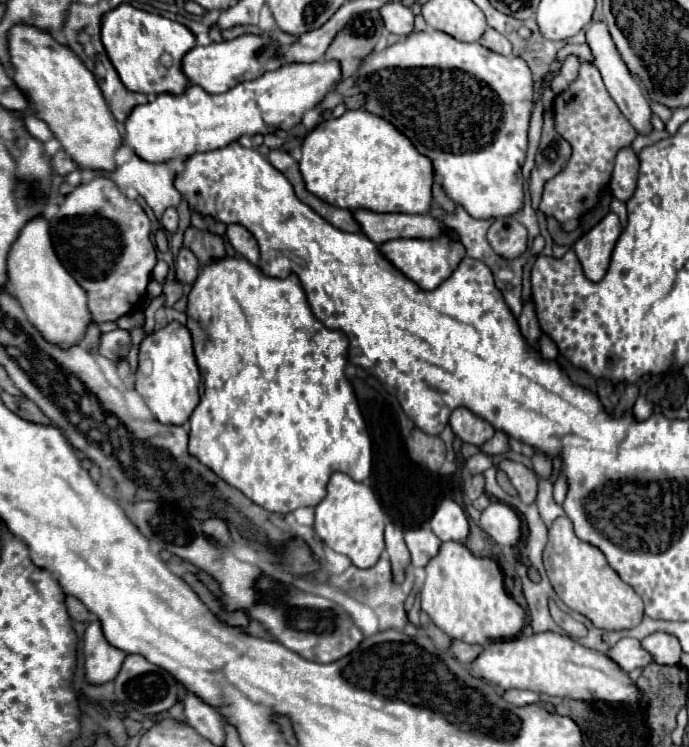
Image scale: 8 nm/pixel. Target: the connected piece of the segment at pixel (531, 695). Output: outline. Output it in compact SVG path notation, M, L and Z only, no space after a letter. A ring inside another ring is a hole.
M507 689L503 693L503 699L509 701L511 705L531 705L531 703L539 703L539 693L535 691L521 691L521 689Z

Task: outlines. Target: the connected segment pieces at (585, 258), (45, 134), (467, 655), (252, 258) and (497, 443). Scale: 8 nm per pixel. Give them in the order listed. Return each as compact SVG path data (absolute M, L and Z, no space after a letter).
M607 213L589 233L585 233L573 245L573 251L577 253L577 259L589 281L603 279L619 233L621 233L619 217L615 213Z
M25 115L25 127L27 127L27 131L29 131L35 139L39 139L39 141L47 141L47 139L53 137L51 129L47 127L47 123L43 123L41 119L37 119L35 115Z
M451 641L451 647L449 649L453 651L453 657L459 663L463 663L465 667L483 651L481 645L469 645L469 643L463 643L463 641Z
M229 225L227 227L227 239L233 245L233 249L237 251L237 255L241 255L249 263L257 265L257 261L259 261L259 247L257 247L257 241L253 239L253 235L245 227Z
M497 431L497 433L481 447L481 451L487 453L487 455L493 455L493 453L505 453L507 449L509 449L509 445L507 445L507 435L505 435L503 431Z

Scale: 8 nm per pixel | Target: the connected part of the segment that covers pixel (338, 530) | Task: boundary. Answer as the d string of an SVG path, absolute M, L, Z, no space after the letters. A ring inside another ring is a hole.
M333 473L327 483L325 499L315 507L315 535L333 551L343 553L359 569L373 567L385 549L383 529L385 513L375 497L375 493L365 485L353 481L345 473Z

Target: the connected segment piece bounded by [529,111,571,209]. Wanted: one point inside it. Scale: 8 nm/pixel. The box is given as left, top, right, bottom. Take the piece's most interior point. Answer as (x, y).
(554, 151)

